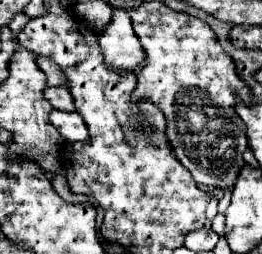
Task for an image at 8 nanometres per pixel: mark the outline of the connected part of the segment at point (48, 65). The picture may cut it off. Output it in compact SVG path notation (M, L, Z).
M39 56L39 58L37 58L37 66L45 72L45 76L47 76L47 86L61 86L61 84L67 82L67 78L63 76L61 68L59 68L51 58Z

